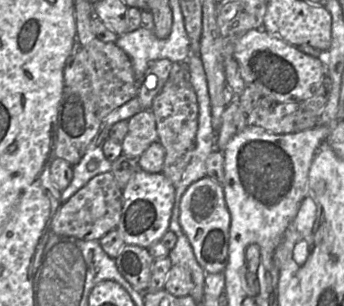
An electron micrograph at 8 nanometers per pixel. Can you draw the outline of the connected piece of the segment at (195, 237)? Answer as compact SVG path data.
M205 176L192 183L180 201L179 224L206 274L223 273L228 262L230 213L223 186Z

